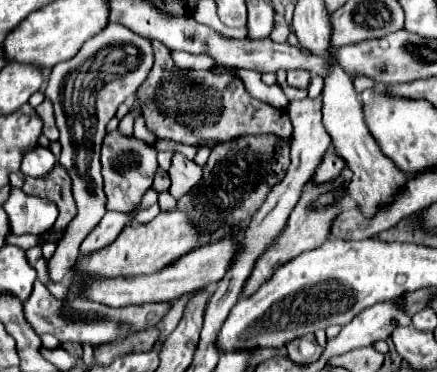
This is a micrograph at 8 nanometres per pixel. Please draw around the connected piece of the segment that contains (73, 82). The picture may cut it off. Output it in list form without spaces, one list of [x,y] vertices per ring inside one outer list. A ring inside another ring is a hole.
[[[106,24],[104,30],[84,42],[74,58],[52,68],[46,96],[54,104],[56,126],[60,130],[62,154],[58,162],[66,168],[74,182],[74,198],[78,204],[76,218],[68,224],[64,238],[58,242],[56,254],[48,262],[50,278],[56,282],[66,280],[66,276],[72,272],[72,266],[80,254],[82,240],[106,214],[106,194],[100,174],[100,146],[106,134],[106,124],[126,98],[136,96],[152,64],[154,52],[148,40],[140,38],[120,24]]]

